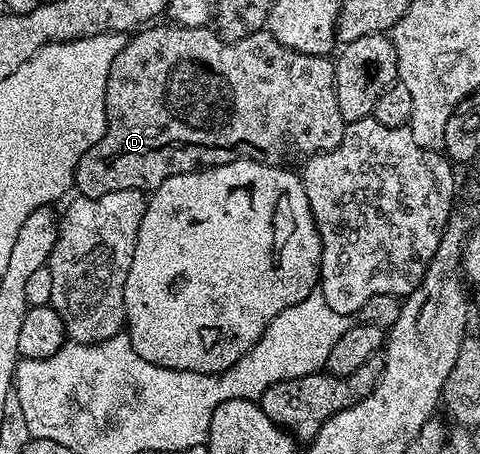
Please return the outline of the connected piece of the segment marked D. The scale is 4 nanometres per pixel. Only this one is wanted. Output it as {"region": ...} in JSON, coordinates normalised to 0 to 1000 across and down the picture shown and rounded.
{"region":[[[313,55],[265,84],[263,97],[242,117],[233,152],[225,161],[221,189],[221,291],[167,355],[154,374],[154,412],[165,432],[198,438],[217,434],[217,425],[242,425],[250,416],[275,416],[298,425],[319,425],[344,394],[360,385],[381,385],[394,377],[417,377],[423,368],[456,368],[494,350],[531,350],[535,359],[554,359],[563,368],[610,370],[627,363],[650,344],[671,333],[690,333],[708,319],[721,291],[723,269],[708,249],[696,194],[696,141],[685,128],[669,121],[635,121],[623,112],[602,112],[560,66],[523,68],[500,90],[467,90],[435,57],[375,59]]]}

